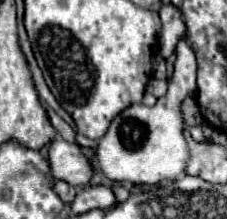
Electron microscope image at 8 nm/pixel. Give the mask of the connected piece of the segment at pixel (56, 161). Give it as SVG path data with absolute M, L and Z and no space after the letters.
M62 138L50 142L48 162L52 176L56 180L64 180L76 188L82 188L92 178L92 166L88 158L82 154L78 144L70 144Z

